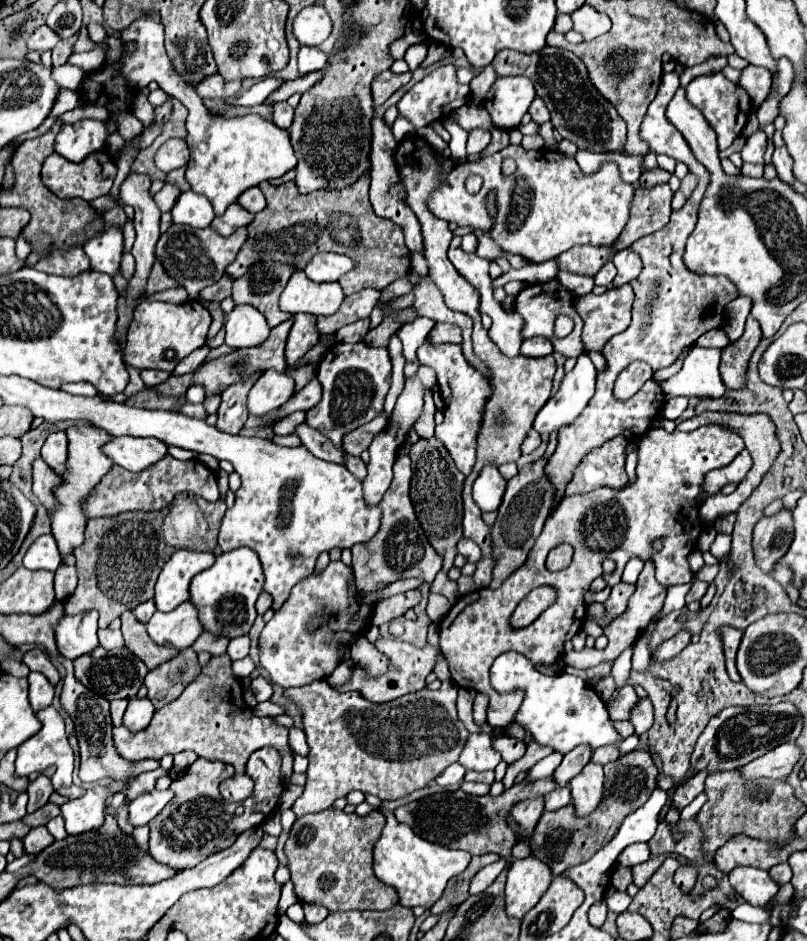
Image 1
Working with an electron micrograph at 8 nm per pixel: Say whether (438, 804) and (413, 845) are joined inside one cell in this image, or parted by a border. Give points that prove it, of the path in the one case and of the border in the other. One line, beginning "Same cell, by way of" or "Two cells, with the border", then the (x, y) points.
Two cells, with the border (395, 813), (398, 821), (408, 825), (422, 838), (446, 848), (462, 850)

